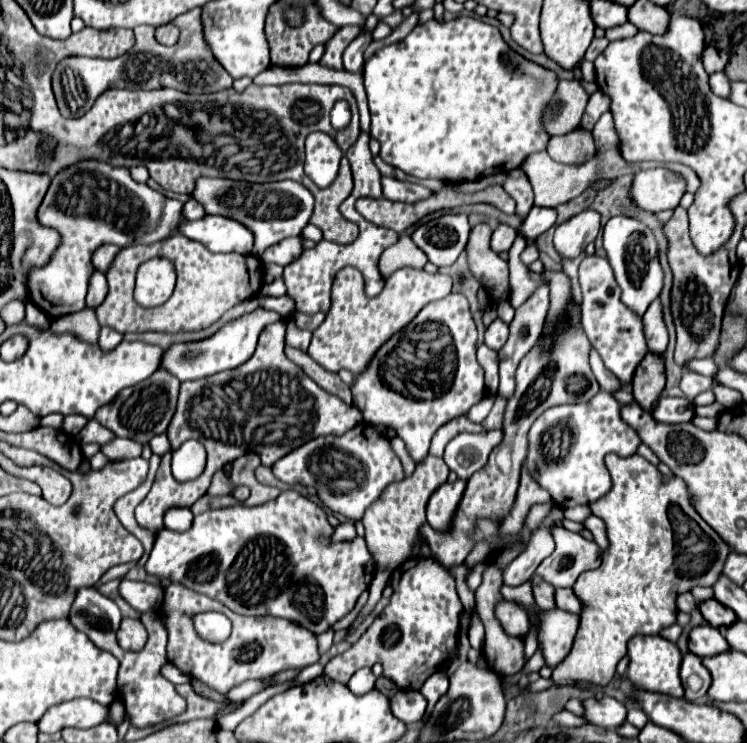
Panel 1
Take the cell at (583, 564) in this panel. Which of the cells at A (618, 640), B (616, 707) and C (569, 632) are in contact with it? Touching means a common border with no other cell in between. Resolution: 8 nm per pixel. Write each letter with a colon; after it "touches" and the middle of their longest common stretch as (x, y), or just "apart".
A: touches (588, 570)
B: apart
C: apart

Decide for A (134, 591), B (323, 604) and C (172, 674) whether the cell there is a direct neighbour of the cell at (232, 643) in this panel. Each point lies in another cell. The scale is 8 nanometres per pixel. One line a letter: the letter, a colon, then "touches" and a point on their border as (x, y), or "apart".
A: touches (162, 597)
B: touches (242, 613)
C: touches (179, 669)

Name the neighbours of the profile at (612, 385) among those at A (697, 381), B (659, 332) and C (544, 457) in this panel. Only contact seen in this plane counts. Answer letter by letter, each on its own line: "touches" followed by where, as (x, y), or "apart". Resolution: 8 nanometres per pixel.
A: apart
B: apart
C: touches (607, 391)

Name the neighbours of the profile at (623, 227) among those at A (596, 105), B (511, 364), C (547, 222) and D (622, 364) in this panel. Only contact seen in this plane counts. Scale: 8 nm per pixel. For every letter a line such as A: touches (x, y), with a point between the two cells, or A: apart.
A: apart
B: apart
C: apart
D: touches (621, 289)

